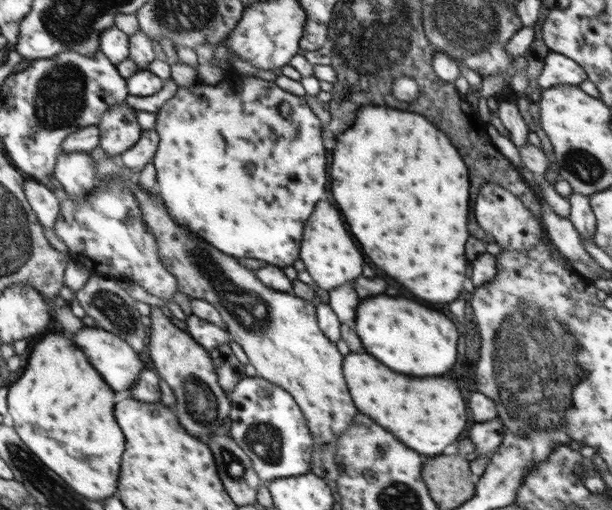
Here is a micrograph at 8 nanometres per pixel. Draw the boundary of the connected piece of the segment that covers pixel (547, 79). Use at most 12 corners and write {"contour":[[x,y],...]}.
{"contour":[[550,51],[538,88],[576,85],[587,73],[573,59]]}

